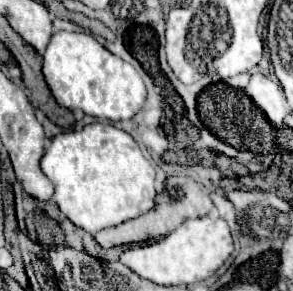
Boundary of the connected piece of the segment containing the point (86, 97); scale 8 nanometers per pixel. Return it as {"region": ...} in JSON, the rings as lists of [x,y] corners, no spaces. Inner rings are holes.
{"region":[[[57,32],[53,34],[43,54],[43,74],[59,106],[69,110],[83,110],[85,114],[119,122],[133,118],[145,102],[145,84],[139,72],[125,60],[103,48],[91,34]]]}

